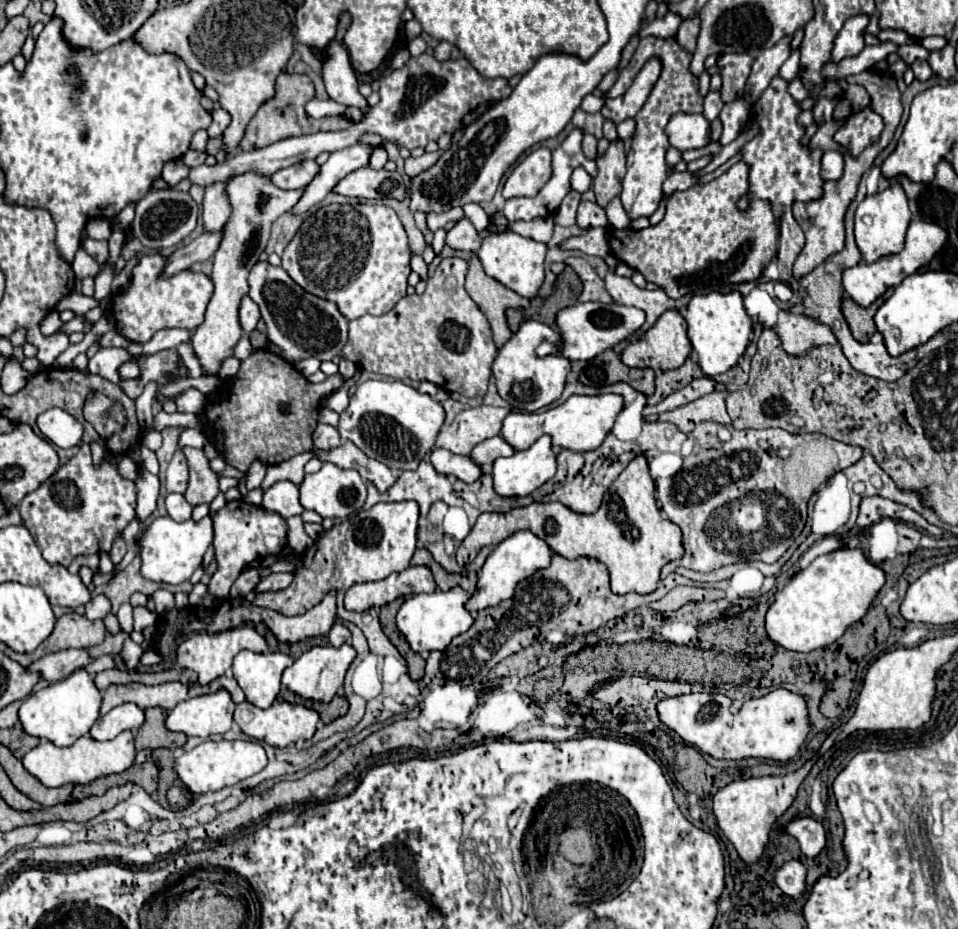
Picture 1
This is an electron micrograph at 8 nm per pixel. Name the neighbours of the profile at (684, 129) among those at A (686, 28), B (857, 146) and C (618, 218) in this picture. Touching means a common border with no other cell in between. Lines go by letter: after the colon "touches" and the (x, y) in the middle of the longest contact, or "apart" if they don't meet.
A: apart
B: apart
C: apart

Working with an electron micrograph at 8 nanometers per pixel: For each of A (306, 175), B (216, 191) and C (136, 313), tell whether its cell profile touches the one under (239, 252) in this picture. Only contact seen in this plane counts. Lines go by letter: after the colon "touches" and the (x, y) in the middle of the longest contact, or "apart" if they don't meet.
A: touches (282, 188)
B: touches (229, 204)
C: touches (207, 304)

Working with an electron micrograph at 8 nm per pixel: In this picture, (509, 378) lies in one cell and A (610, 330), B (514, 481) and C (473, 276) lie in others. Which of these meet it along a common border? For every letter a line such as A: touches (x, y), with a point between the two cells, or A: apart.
A: touches (554, 347)
B: apart
C: touches (506, 341)

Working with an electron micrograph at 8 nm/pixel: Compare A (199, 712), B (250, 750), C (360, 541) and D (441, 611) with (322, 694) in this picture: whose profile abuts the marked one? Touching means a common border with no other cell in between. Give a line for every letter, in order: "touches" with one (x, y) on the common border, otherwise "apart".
A: apart
B: apart
C: apart
D: apart

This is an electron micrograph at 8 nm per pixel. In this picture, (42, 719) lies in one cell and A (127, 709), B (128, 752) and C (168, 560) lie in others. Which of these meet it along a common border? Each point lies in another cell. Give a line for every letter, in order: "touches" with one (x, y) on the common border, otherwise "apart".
A: touches (92, 724)
B: touches (63, 746)
C: apart

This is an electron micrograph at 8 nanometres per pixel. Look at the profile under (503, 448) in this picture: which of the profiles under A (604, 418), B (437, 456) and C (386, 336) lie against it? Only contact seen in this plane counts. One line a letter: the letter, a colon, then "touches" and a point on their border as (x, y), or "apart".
A: touches (507, 442)
B: touches (474, 462)
C: apart

